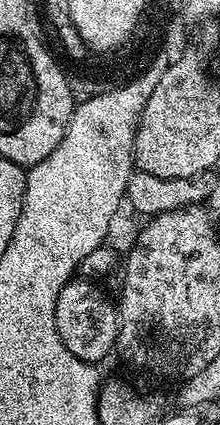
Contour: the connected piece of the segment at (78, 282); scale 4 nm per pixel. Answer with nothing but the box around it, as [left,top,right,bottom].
[55,279,119,363]

